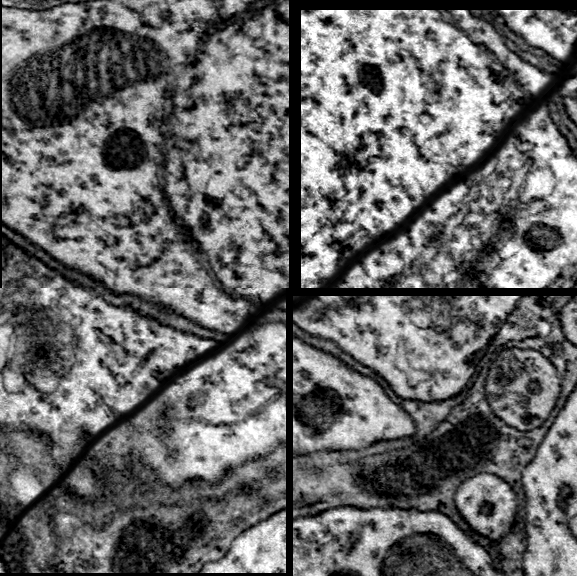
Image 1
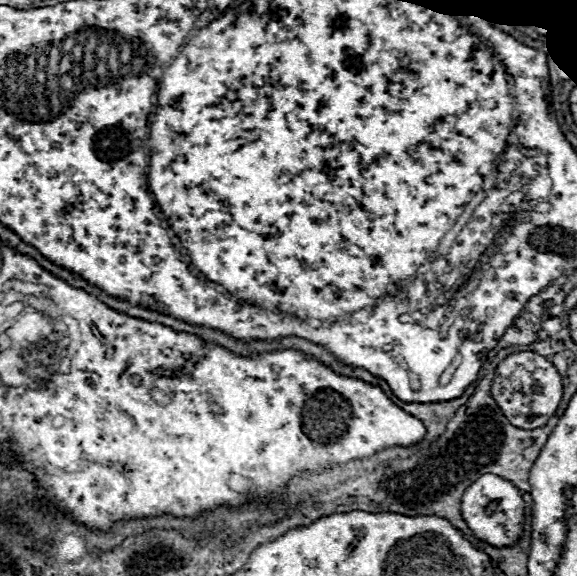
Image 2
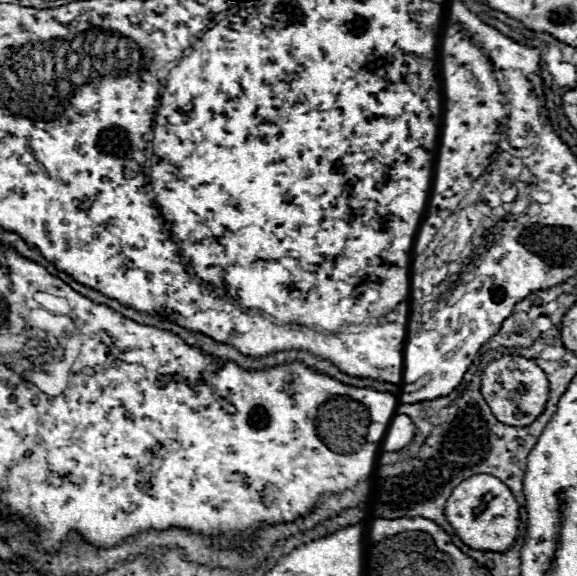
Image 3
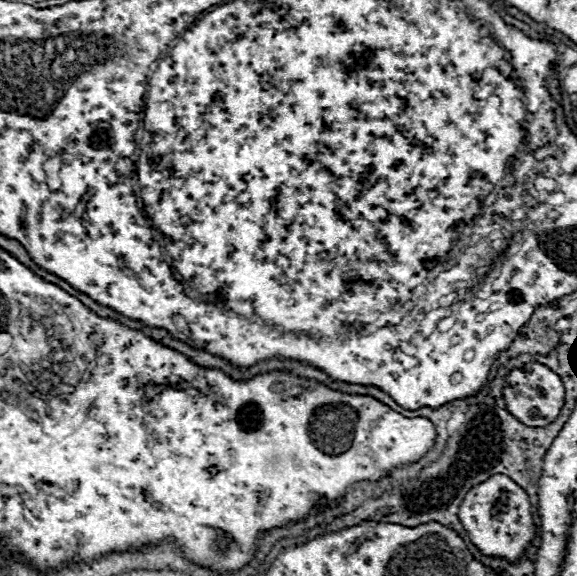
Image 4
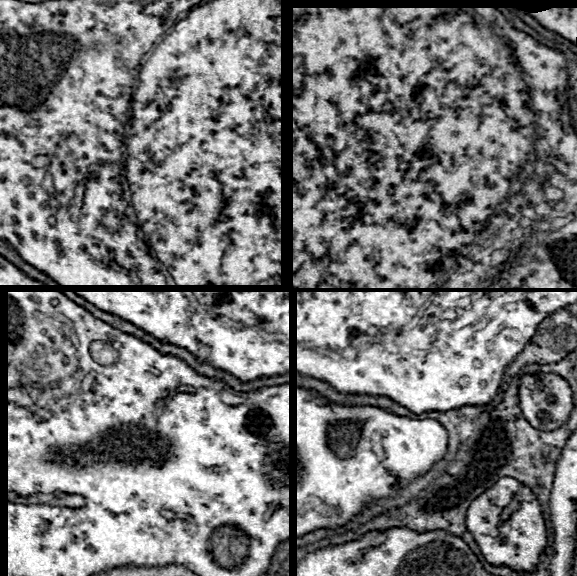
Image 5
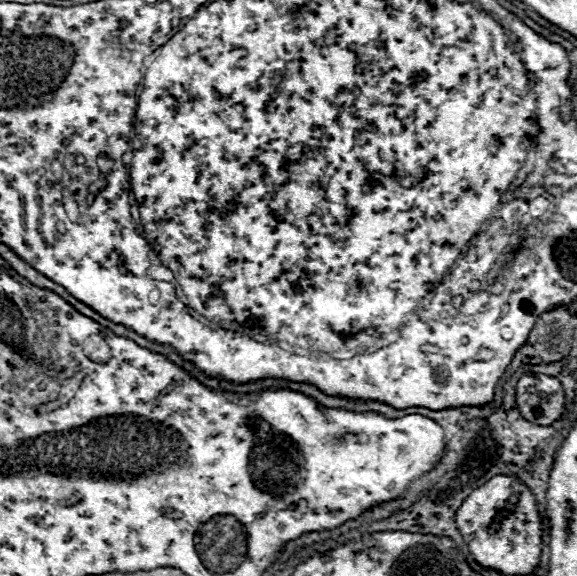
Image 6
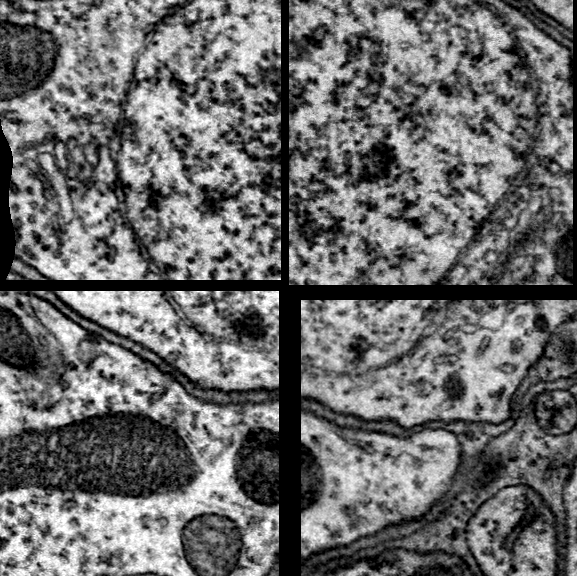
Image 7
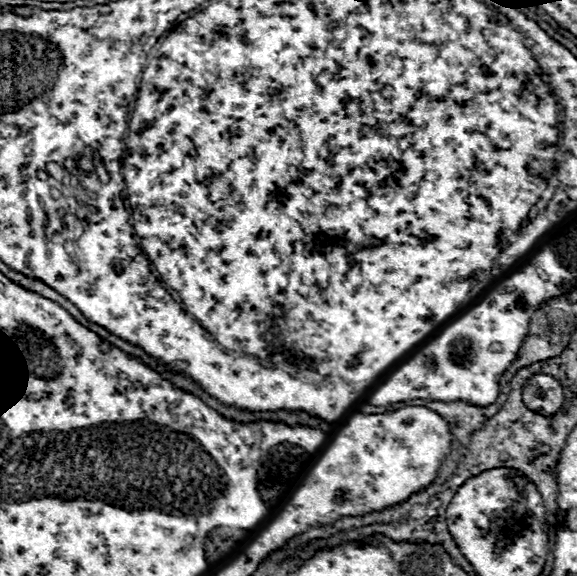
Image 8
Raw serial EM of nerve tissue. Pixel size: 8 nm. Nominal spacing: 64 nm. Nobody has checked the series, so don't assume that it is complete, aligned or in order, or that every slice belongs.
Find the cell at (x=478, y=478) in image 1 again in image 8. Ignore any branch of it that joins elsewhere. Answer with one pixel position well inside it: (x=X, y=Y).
(x=499, y=520)

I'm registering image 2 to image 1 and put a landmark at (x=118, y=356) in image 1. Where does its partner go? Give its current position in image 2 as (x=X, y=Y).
(x=112, y=349)

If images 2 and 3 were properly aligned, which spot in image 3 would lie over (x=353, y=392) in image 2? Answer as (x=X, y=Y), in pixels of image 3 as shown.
(x=364, y=393)

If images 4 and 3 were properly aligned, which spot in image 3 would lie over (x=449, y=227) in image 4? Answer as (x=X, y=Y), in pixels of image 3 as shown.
(x=433, y=225)

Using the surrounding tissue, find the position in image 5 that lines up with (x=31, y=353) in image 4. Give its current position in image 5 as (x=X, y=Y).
(x=38, y=357)

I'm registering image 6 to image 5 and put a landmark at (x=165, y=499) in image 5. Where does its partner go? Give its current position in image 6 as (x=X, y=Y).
(x=158, y=495)

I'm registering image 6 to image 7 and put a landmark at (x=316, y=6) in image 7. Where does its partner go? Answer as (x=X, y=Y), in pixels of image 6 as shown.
(x=320, y=10)

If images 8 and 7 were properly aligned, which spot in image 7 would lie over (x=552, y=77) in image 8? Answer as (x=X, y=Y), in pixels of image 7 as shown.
(x=537, y=61)

